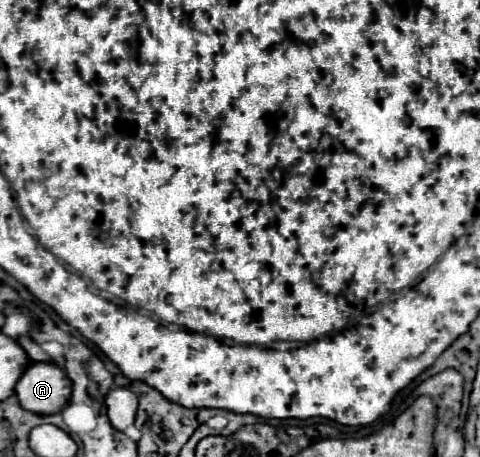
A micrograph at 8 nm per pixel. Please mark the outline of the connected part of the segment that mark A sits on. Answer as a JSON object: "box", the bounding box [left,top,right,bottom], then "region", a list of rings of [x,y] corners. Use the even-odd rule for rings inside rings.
{"box":[16,363,70,415],"region":[[[32,363],[16,383],[16,397],[26,411],[54,415],[68,405],[70,379],[54,363]]]}

